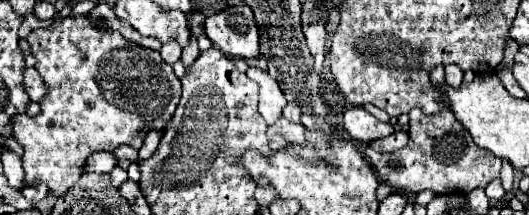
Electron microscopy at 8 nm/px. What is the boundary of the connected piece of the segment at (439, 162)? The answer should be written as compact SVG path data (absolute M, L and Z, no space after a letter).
M418 108L408 112L408 144L392 154L374 154L370 146L364 146L364 156L376 170L382 182L404 194L418 194L432 190L434 194L468 194L474 188L486 188L486 184L500 176L502 160L484 152L472 144L468 132L460 126L450 110L442 110L436 116L424 116Z

